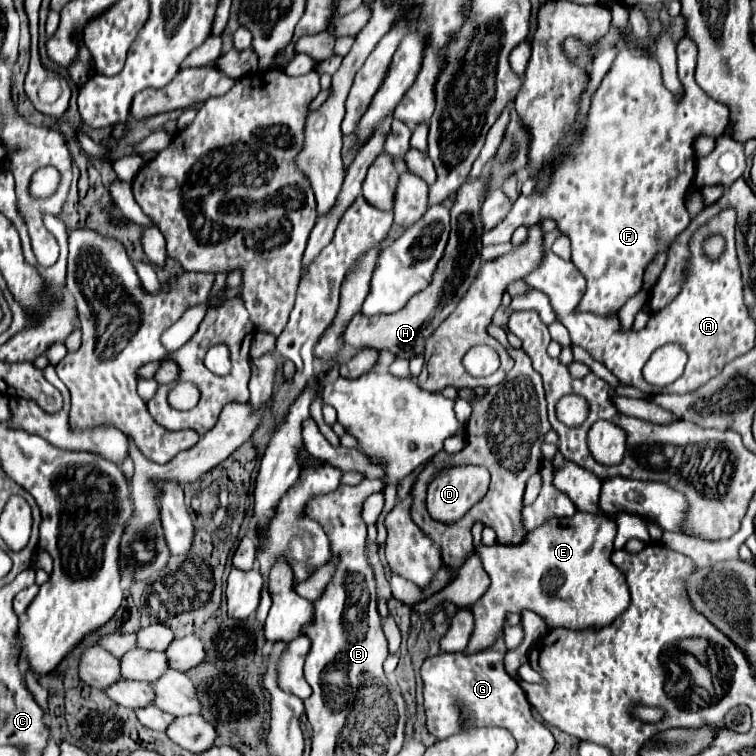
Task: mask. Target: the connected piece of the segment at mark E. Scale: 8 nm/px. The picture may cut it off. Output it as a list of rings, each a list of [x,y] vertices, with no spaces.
[[[576,511],[566,519],[550,519],[528,531],[518,545],[496,543],[486,547],[480,543],[483,529],[482,523],[474,525],[474,547],[492,583],[472,607],[474,631],[464,649],[466,655],[494,647],[502,637],[508,613],[534,609],[548,621],[548,627],[586,629],[612,623],[630,605],[626,579],[610,561],[616,537],[612,515]]]

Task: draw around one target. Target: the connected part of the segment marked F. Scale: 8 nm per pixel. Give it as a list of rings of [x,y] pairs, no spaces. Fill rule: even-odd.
[[[684,37],[682,41],[677,44],[677,65],[678,75],[684,73],[684,95],[682,97],[676,97],[672,91],[668,91],[664,87],[664,81],[662,81],[662,73],[660,73],[660,65],[656,59],[652,57],[640,57],[640,55],[634,55],[630,49],[622,47],[610,67],[610,71],[606,73],[606,77],[602,79],[598,91],[592,95],[592,105],[590,105],[590,111],[586,115],[586,125],[580,133],[580,141],[578,145],[568,153],[564,155],[564,159],[560,159],[560,163],[552,169],[550,177],[548,177],[548,185],[544,187],[544,191],[534,191],[532,195],[524,197],[520,195],[514,203],[514,207],[510,209],[510,213],[502,219],[502,223],[496,225],[496,229],[490,229],[486,233],[482,234],[482,244],[492,245],[510,242],[511,236],[520,227],[520,225],[536,225],[540,219],[554,219],[556,225],[558,225],[558,231],[562,235],[566,235],[572,243],[572,263],[574,267],[582,273],[582,277],[586,279],[586,293],[582,295],[578,307],[576,307],[576,313],[594,313],[594,315],[600,315],[600,317],[614,317],[618,315],[620,307],[624,307],[624,303],[634,297],[640,289],[642,289],[642,275],[644,275],[644,269],[646,265],[658,255],[658,253],[666,253],[670,243],[688,227],[690,219],[688,219],[688,211],[684,207],[684,201],[686,201],[686,193],[694,181],[694,175],[696,175],[696,153],[694,153],[694,143],[700,135],[708,135],[708,137],[720,137],[724,133],[724,127],[728,125],[728,107],[724,103],[716,103],[714,99],[708,99],[708,95],[696,85],[694,81],[694,67],[696,67],[696,55],[698,55],[698,49],[696,49],[696,43],[690,39],[690,37]]]

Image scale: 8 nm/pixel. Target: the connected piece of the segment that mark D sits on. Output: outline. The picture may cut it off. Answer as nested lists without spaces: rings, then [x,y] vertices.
[[[454,465],[440,469],[432,481],[428,483],[428,497],[426,497],[426,509],[432,519],[442,523],[458,521],[466,515],[470,507],[474,507],[488,491],[490,485],[490,473],[484,467],[478,465]]]

